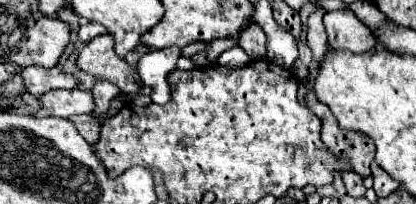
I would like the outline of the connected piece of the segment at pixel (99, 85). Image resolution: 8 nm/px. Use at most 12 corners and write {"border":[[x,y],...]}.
{"border":[[97,80],[91,92],[95,96],[95,116],[109,110],[119,88],[109,80]]}

